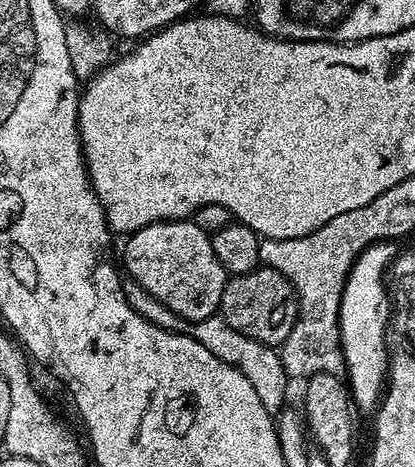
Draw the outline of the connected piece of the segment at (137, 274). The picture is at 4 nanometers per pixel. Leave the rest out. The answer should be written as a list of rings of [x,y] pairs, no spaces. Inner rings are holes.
[[[191,218],[184,220],[160,220],[157,224],[143,226],[138,232],[128,233],[125,244],[124,271],[151,296],[167,306],[179,318],[187,322],[207,319],[218,315],[225,289],[227,273],[224,266],[215,258],[213,241],[210,233],[199,230],[199,226]]]

